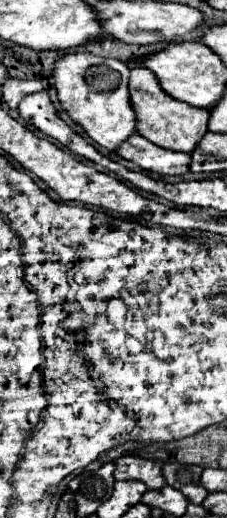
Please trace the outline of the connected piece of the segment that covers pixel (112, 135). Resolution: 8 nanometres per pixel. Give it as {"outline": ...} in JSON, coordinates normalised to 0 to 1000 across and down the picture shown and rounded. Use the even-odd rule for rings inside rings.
{"outline":[[[300,102],[238,125],[247,176],[317,234],[370,245],[388,264],[476,292],[511,292],[573,261],[599,261],[599,222],[564,180],[573,133],[520,114],[458,114],[405,102]]]}

